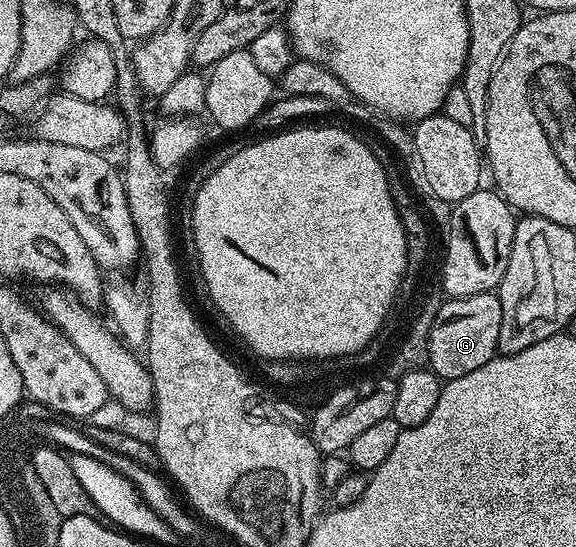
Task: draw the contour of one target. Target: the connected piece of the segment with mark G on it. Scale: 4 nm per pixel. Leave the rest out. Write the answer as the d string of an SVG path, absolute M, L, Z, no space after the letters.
M498 293L447 298L431 325L427 366L441 380L482 370L490 358L496 357L500 336L501 304Z

